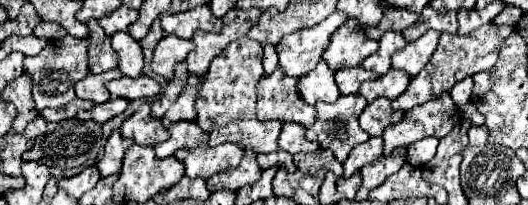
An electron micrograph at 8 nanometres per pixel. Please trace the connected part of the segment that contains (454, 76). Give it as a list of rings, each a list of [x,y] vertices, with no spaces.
[[[483,25],[479,27],[475,33],[469,35],[451,35],[451,33],[441,33],[441,41],[435,49],[435,53],[431,55],[431,59],[427,61],[427,65],[421,69],[421,73],[417,77],[411,79],[409,89],[391,101],[391,107],[395,111],[411,111],[417,105],[423,105],[427,101],[433,101],[435,97],[439,97],[445,91],[451,91],[453,85],[465,77],[471,77],[479,71],[487,71],[495,65],[497,57],[499,57],[499,49],[503,45],[503,41],[507,39],[507,35],[511,33],[511,27],[495,27],[491,25]]]

